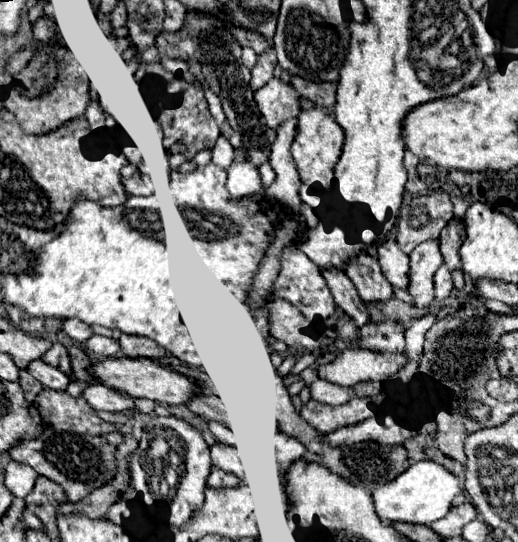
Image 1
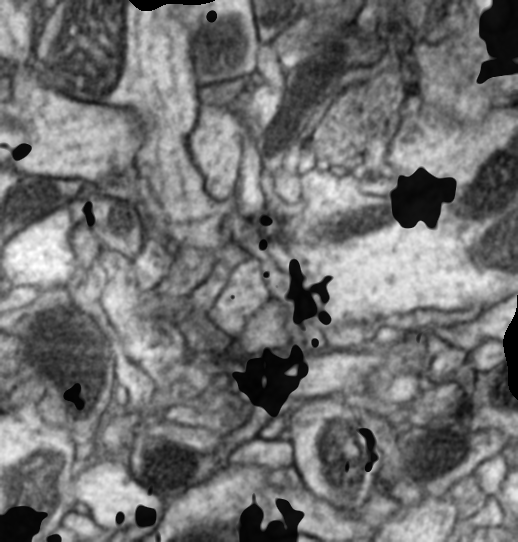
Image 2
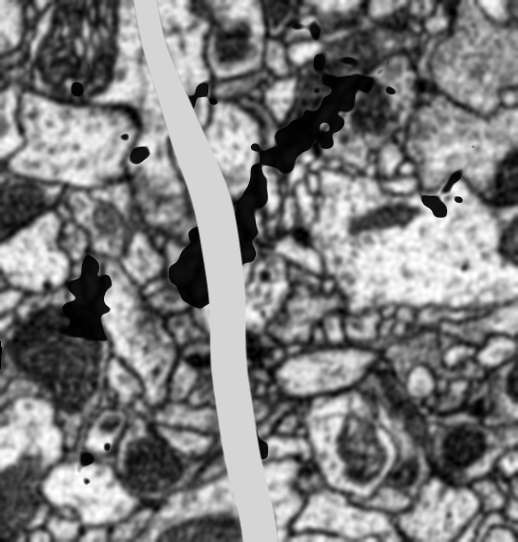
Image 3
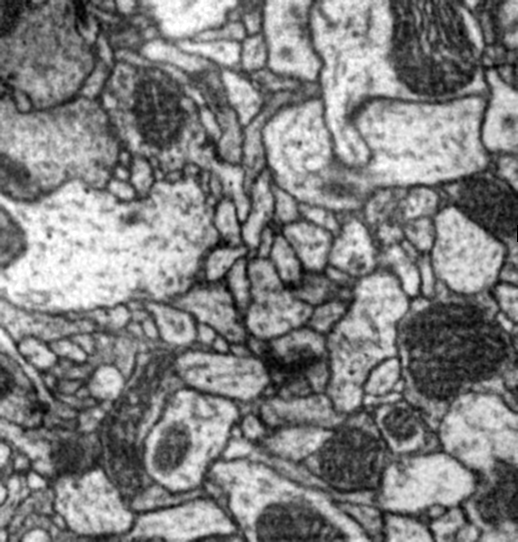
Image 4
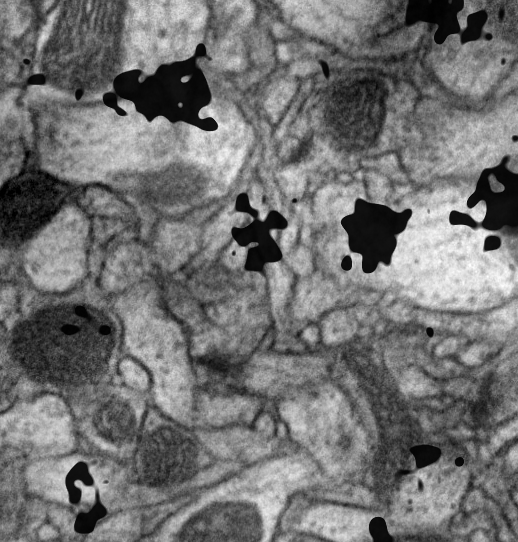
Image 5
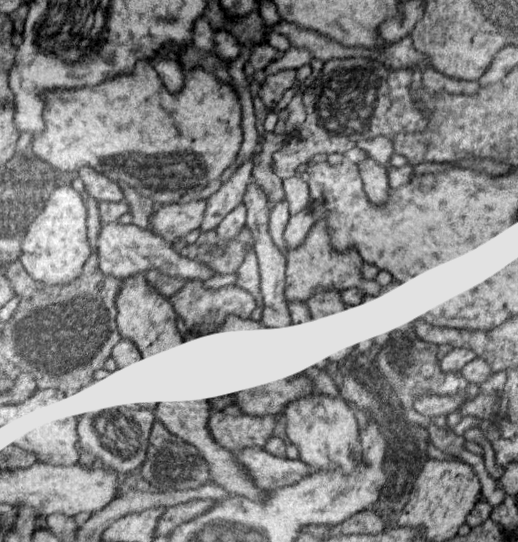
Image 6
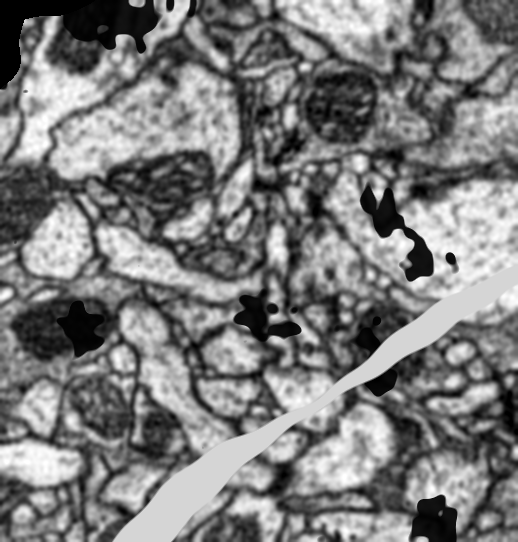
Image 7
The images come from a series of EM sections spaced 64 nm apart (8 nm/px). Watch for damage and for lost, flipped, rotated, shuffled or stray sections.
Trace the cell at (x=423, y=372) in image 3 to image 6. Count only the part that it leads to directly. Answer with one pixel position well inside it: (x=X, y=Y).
(x=431, y=406)

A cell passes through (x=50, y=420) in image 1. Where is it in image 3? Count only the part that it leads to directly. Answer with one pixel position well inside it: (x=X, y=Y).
(x=453, y=402)

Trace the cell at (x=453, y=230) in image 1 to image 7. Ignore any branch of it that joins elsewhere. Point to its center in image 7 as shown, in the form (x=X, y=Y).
(x=121, y=215)

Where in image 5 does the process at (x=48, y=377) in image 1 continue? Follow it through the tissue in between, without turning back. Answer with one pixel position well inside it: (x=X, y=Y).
(x=450, y=346)

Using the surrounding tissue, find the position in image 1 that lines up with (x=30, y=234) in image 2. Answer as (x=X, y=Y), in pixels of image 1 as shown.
(x=504, y=228)

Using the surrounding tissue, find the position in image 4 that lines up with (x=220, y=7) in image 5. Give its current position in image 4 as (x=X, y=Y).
(x=297, y=7)

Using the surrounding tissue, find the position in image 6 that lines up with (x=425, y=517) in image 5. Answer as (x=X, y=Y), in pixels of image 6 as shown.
(x=433, y=536)

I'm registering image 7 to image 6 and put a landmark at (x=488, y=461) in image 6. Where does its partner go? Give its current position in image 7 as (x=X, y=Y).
(x=498, y=466)

